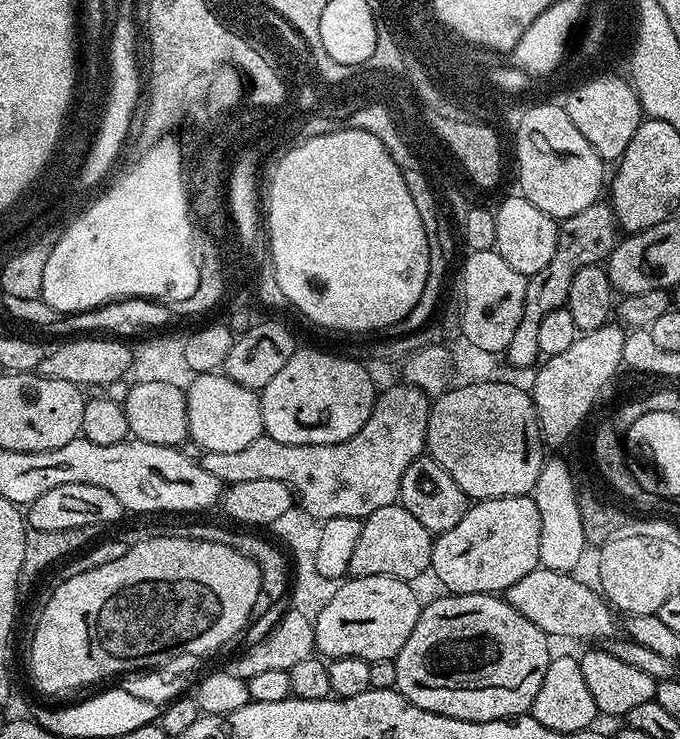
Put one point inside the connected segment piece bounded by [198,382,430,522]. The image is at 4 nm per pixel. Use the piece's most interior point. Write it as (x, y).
(351, 479)

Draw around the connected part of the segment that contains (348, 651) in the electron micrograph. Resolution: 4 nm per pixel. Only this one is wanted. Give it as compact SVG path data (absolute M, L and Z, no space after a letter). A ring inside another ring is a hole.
M358 576L345 579L337 587L330 602L327 602L322 612L314 619L316 652L328 660L338 658L362 658L369 662L395 660L398 650L406 646L406 638L410 638L410 630L414 630L420 617L422 600L416 597L416 592L412 588L415 587L409 581L399 580L393 576Z

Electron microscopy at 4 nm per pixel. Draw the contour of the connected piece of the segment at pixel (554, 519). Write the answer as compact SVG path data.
M545 459L544 468L538 474L538 482L532 487L530 495L538 506L538 518L542 518L542 538L538 538L540 564L550 570L571 573L586 549L580 498L571 466L564 460Z

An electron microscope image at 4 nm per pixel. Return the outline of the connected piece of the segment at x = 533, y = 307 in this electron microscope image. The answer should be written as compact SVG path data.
M608 202L591 204L579 214L559 221L558 246L554 250L554 258L550 258L549 264L543 270L538 270L538 274L527 277L528 285L526 286L526 302L522 310L522 322L518 322L518 330L514 330L514 338L506 353L507 363L514 367L531 368L541 359L538 328L542 320L546 314L567 305L570 282L574 282L574 274L578 274L582 266L607 261L618 243L616 232L618 233L616 215L612 213L611 203Z

